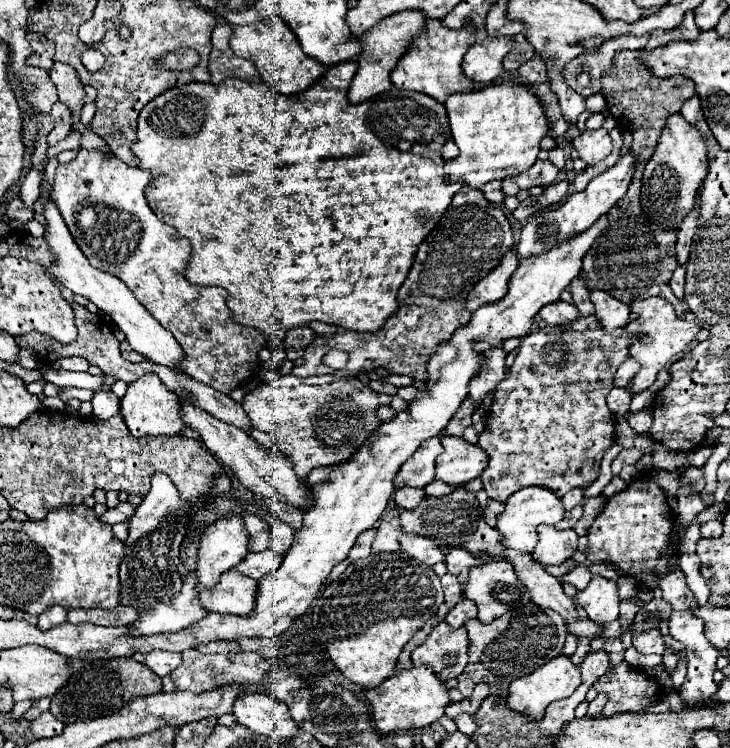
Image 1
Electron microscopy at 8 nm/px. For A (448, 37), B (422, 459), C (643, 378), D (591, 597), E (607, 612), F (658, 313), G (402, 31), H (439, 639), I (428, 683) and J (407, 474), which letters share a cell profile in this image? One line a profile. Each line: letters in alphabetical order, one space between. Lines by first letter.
A
B J
C F
D E
G
H
I

